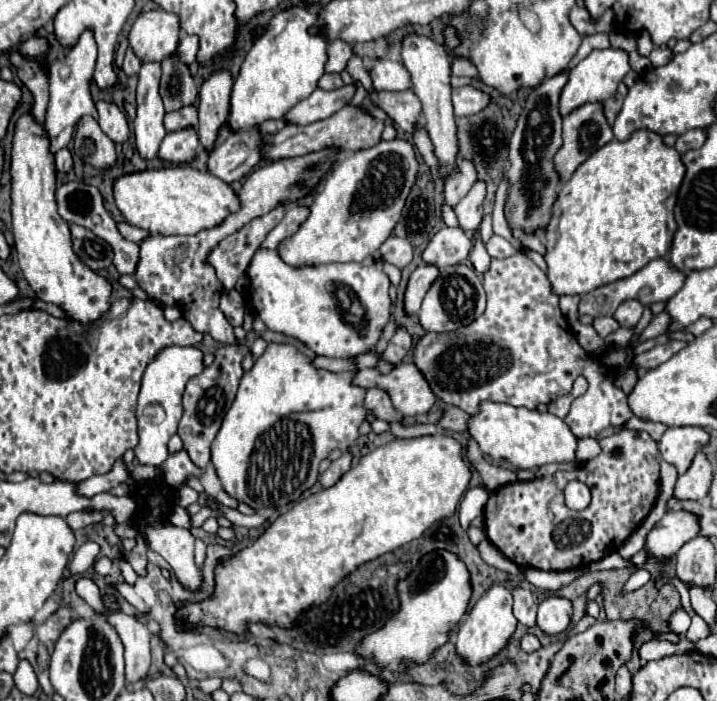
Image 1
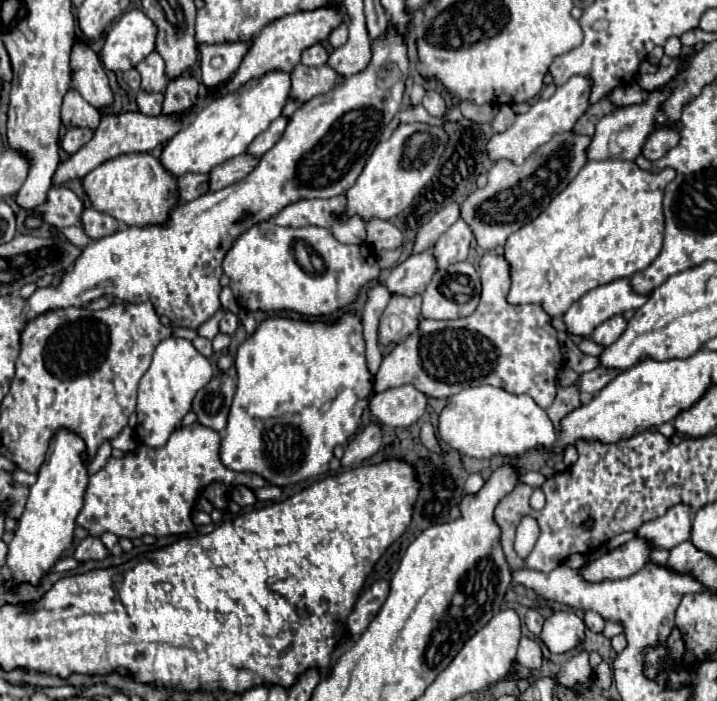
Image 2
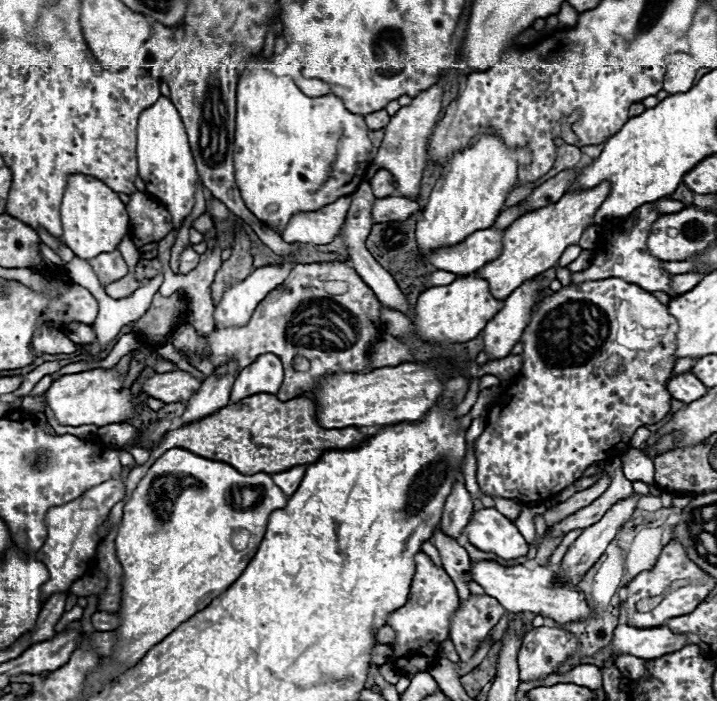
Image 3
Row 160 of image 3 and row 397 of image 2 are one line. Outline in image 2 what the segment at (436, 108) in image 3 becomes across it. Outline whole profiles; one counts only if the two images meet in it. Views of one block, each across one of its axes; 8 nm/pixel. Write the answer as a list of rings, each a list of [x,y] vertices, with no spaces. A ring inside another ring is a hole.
[[[412,384],[390,388],[382,394],[374,394],[370,400],[370,412],[394,428],[408,428],[420,420],[426,410],[426,396]]]

